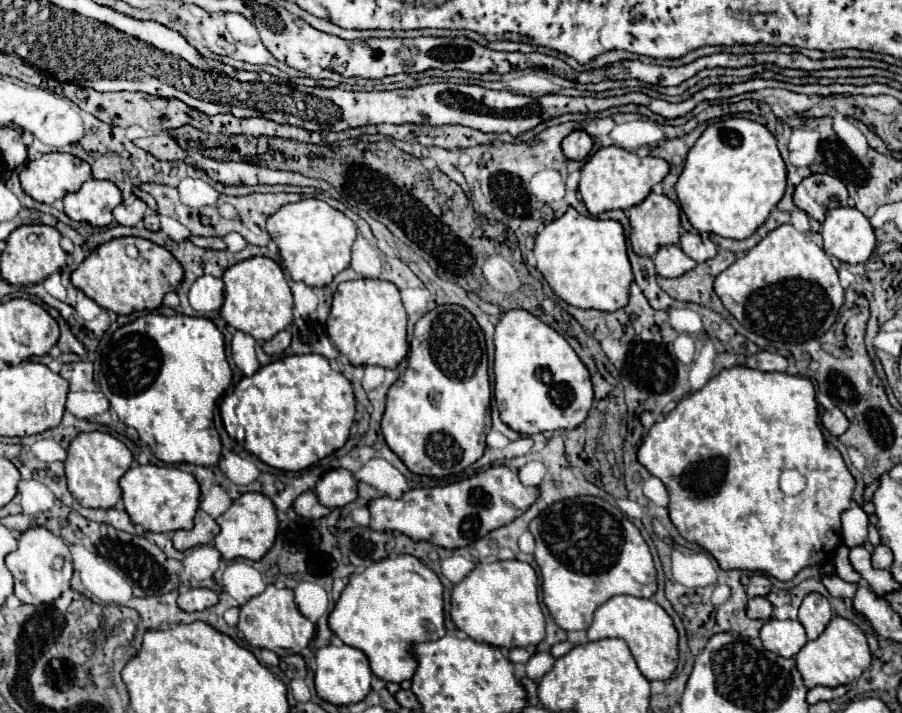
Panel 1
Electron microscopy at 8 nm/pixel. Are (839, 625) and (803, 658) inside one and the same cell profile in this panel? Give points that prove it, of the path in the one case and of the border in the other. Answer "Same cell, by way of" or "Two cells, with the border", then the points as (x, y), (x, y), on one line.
Same cell, by way of (834, 631)

